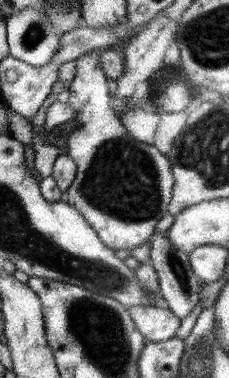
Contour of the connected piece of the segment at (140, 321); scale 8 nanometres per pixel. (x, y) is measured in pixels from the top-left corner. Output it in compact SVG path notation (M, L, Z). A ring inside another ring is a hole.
M164 305L127 306L136 328L149 342L168 340L176 337L181 319Z

